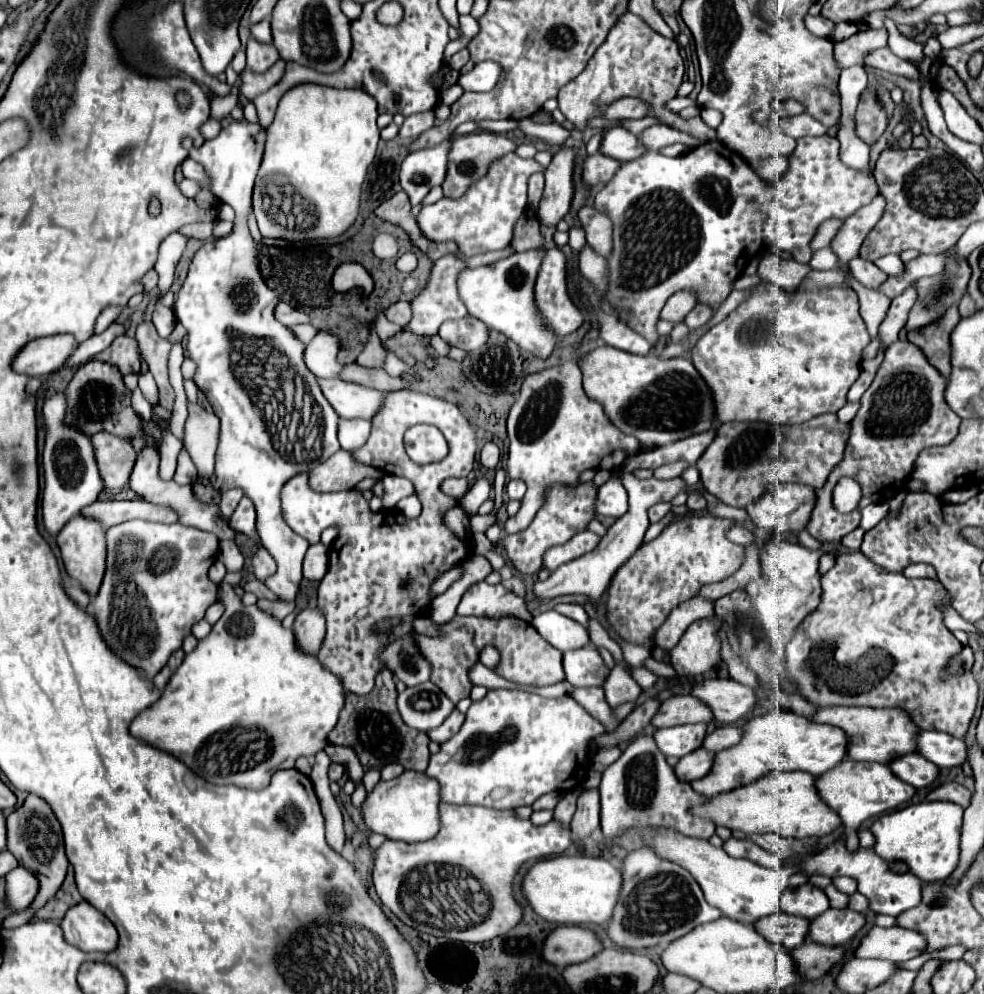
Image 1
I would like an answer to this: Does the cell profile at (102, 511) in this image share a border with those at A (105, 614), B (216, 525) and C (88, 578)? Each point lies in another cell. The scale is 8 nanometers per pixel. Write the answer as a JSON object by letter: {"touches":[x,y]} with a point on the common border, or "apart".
{"A":{"touches":[143,519]},"B":{"touches":[160,505]},"C":{"touches":[94,519]}}

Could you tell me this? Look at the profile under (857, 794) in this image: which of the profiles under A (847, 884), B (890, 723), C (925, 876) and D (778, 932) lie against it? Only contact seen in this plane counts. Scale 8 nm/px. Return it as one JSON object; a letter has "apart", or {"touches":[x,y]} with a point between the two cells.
{"A":"apart","B":{"touches":[866,761]},"C":{"touches":[887,811]},"D":"apart"}

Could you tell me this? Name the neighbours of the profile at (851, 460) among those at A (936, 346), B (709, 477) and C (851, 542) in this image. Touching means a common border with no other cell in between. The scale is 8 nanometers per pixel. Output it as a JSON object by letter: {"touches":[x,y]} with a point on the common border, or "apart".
{"A":{"touches":[926,358]},"B":{"touches":[839,461]},"C":{"touches":[849,532]}}

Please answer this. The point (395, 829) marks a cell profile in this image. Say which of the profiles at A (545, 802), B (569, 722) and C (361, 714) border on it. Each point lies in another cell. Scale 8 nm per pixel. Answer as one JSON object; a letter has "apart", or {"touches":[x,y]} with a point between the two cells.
{"A":"apart","B":{"touches":[437,784]},"C":{"touches":[415,770]}}

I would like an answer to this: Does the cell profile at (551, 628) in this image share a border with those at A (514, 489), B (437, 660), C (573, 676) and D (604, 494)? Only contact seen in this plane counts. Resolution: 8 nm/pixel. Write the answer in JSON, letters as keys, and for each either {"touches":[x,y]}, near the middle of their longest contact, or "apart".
{"A":"apart","B":{"touches":[544,638]},"C":{"touches":[576,648]},"D":"apart"}

